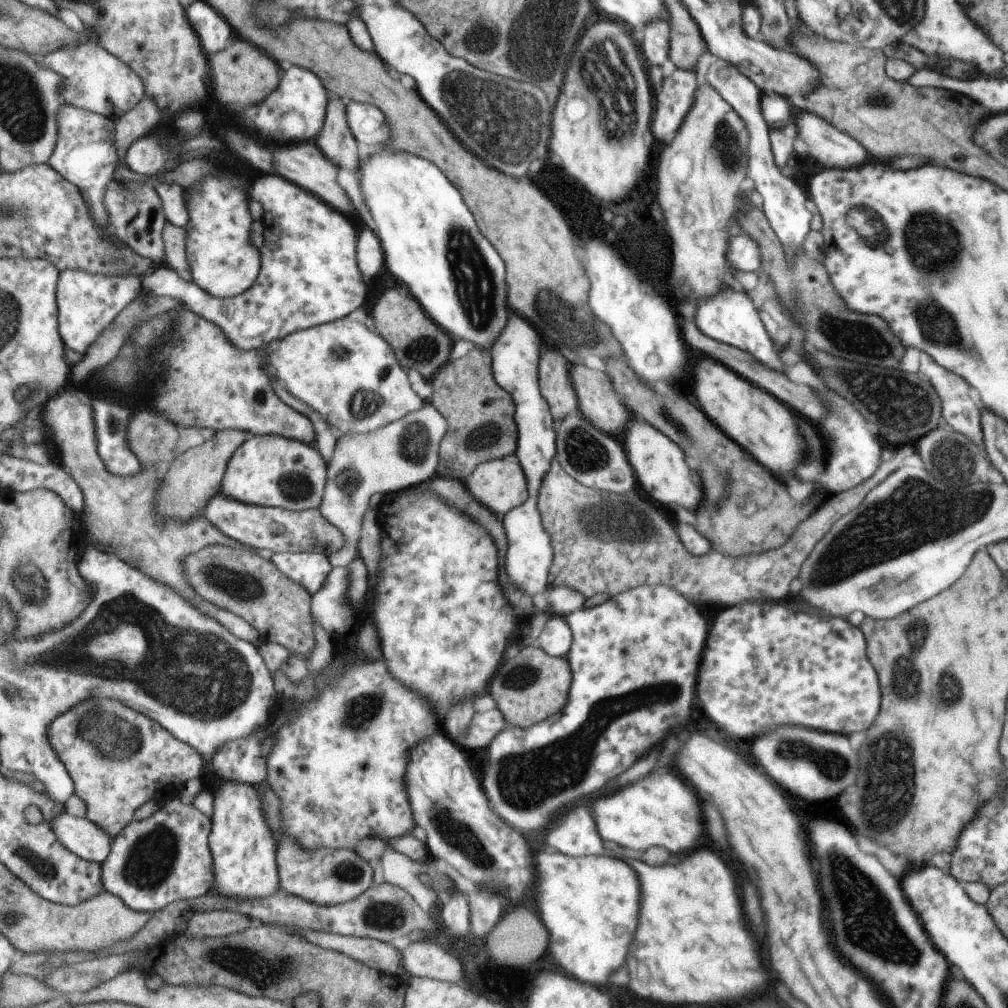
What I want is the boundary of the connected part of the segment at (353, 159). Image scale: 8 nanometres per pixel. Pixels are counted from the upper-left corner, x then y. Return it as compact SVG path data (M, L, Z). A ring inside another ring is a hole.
M339 98L330 100L326 123L315 143L337 168L340 166L359 172L358 142L347 122L348 104L345 105Z

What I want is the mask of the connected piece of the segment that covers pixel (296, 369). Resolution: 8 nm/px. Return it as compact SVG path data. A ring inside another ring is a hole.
M343 318L289 334L279 340L269 362L289 393L321 414L338 434L375 432L421 408L387 342L357 320Z

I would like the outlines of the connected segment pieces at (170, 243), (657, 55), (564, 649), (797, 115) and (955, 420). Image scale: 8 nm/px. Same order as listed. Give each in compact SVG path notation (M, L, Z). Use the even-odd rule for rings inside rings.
M167 222L165 230L163 230L163 240L165 240L165 262L166 268L175 270L184 280L191 280L191 266L187 260L187 230L185 227L175 226L171 222Z
M651 20L643 26L643 38L641 38L641 54L647 60L648 68L661 67L667 57L669 48L669 32L667 32L665 20Z
M551 615L534 644L548 656L566 657L571 645L571 632L565 626L563 617Z
M791 108L797 138L805 144L807 154L823 166L857 168L867 160L867 152L847 134L837 132L821 118Z
M919 352L919 370L918 374L923 378L927 378L931 388L938 394L941 401L941 422L946 424L949 428L956 432L962 433L965 437L971 437L971 442L981 442L982 431L980 428L980 416L983 410L981 408L981 402L979 398L974 395L973 391L969 387L969 384L959 376L945 370L941 366L938 366L927 354Z

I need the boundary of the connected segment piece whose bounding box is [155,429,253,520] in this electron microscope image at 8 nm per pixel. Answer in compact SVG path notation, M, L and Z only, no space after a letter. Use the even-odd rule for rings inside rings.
M225 429L217 431L215 438L205 441L201 446L190 448L179 455L167 471L155 496L157 512L175 520L191 520L195 516L207 514L207 504L219 492L231 458L252 437L253 434L247 430Z

